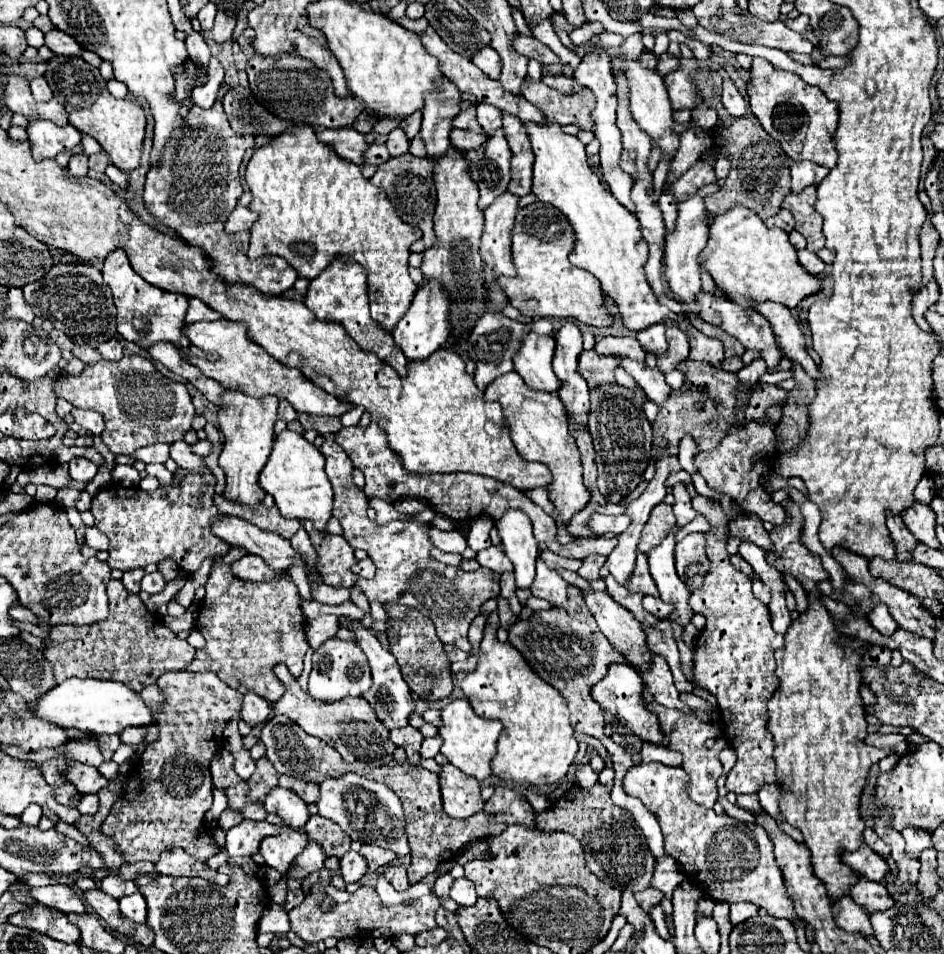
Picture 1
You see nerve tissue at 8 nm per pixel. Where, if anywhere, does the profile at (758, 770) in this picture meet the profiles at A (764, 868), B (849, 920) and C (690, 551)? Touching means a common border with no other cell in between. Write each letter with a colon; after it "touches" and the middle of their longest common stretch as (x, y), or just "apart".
A: apart
B: apart
C: touches (709, 565)

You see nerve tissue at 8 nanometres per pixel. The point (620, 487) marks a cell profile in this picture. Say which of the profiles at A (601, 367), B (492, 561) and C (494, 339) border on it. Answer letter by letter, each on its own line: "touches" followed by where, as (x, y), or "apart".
A: touches (602, 384)
B: apart
C: apart

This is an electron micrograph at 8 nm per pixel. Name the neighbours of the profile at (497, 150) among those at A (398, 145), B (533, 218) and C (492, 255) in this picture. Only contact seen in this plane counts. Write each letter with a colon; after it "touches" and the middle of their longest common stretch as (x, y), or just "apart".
A: apart
B: apart
C: touches (495, 199)

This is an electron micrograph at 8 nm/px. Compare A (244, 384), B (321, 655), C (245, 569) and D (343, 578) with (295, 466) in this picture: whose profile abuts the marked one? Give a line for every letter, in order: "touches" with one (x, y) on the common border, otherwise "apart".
A: apart
B: apart
C: apart
D: touches (313, 524)

